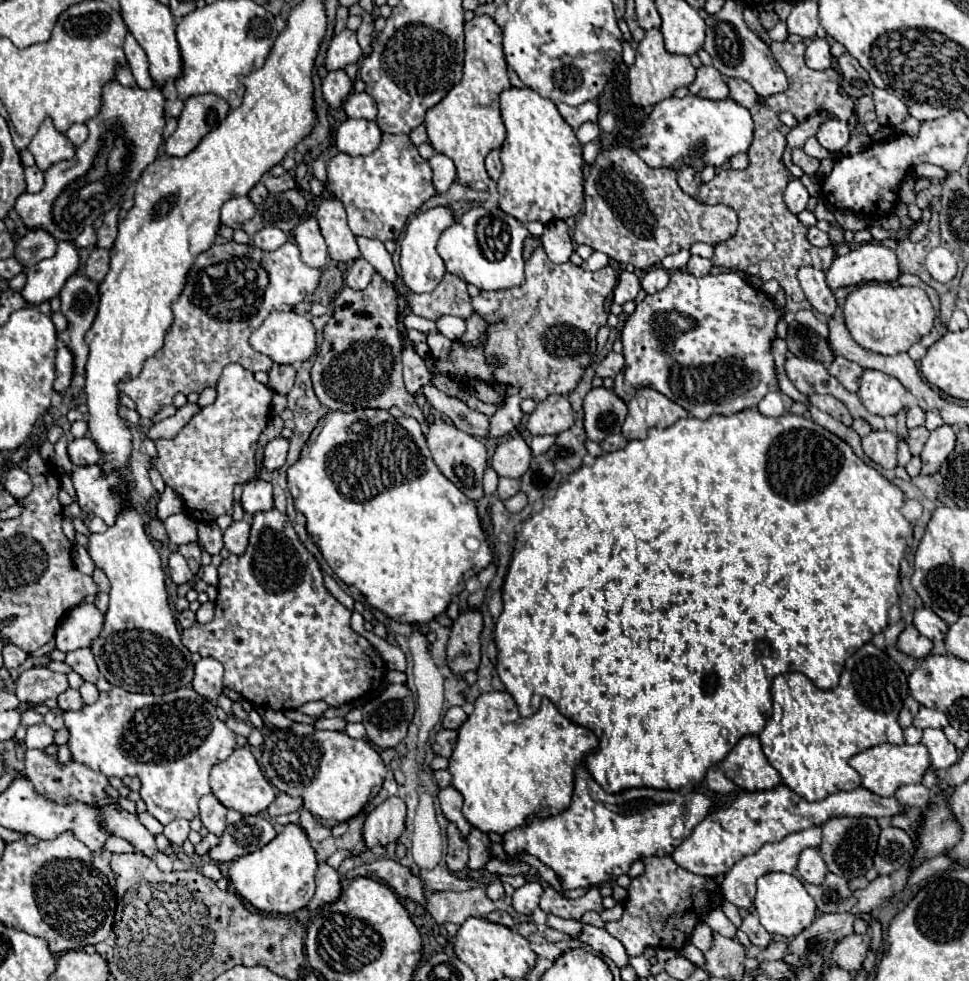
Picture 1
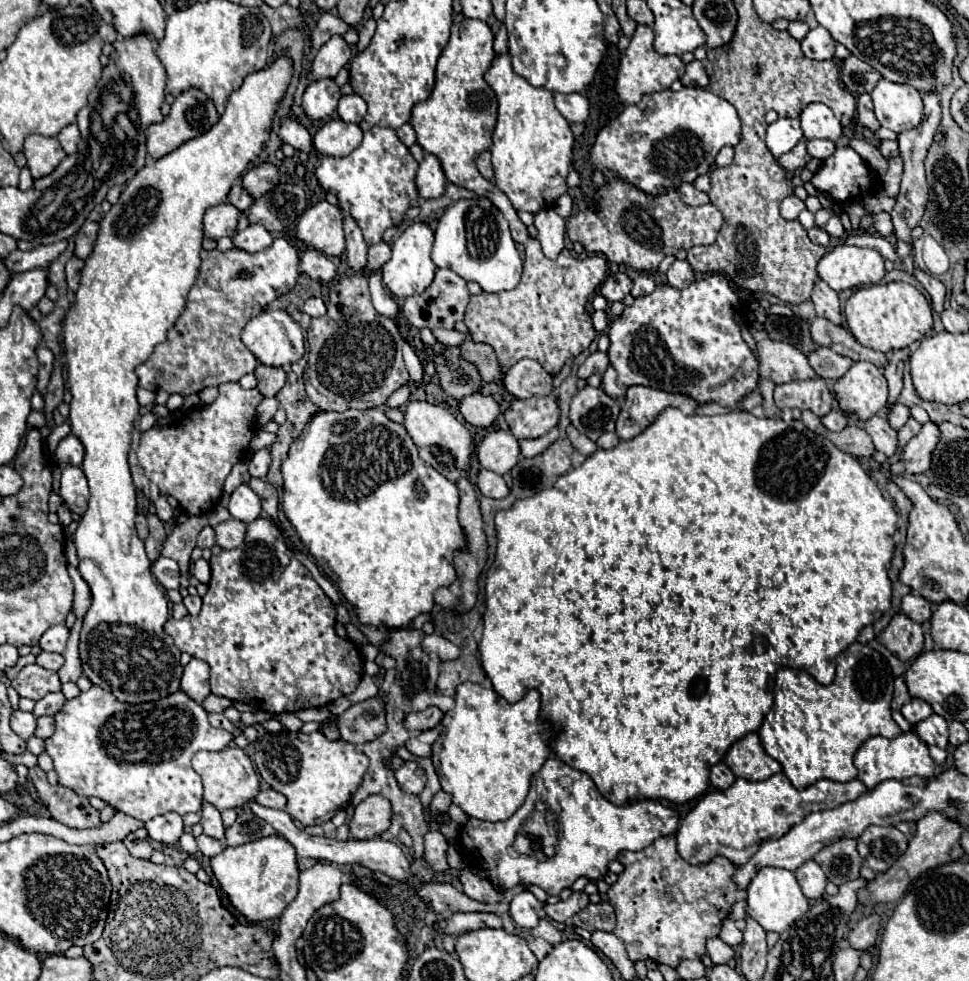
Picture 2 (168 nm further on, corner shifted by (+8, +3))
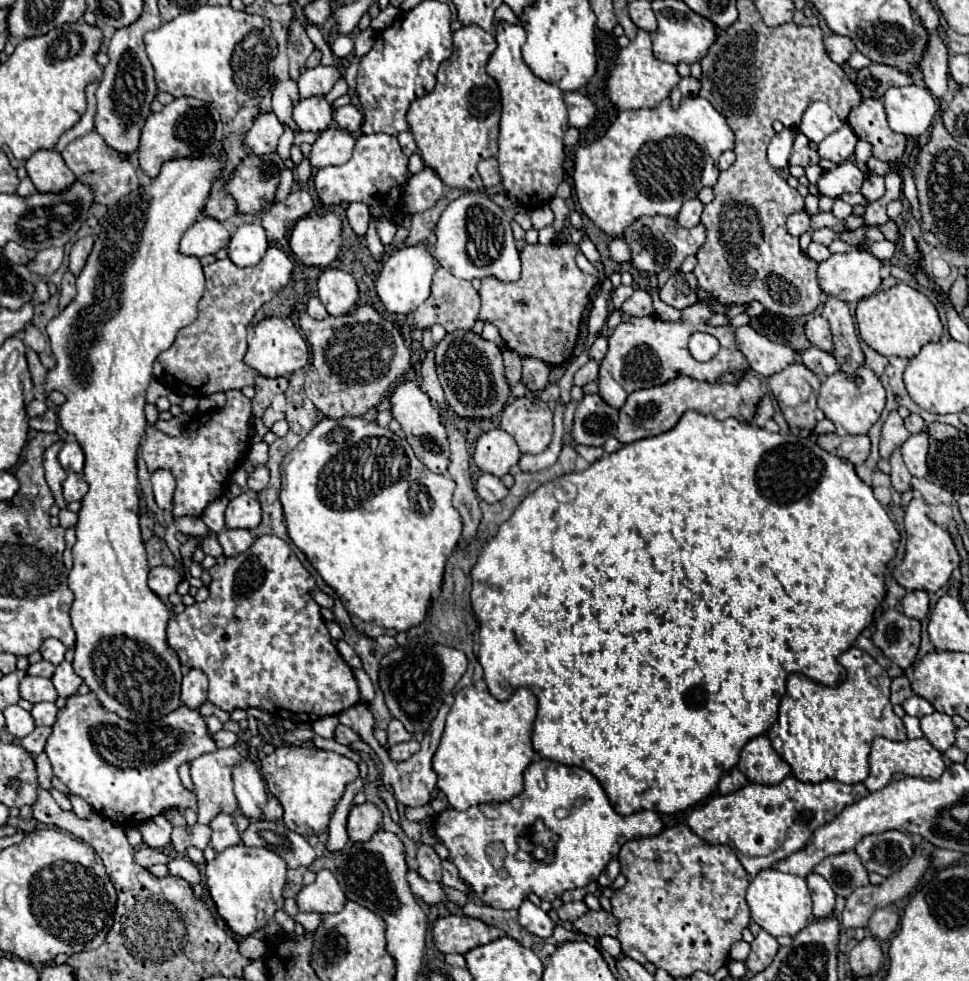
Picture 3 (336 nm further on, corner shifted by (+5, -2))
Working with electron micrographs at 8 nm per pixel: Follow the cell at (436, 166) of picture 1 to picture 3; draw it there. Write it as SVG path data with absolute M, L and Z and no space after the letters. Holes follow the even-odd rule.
M424 168L420 174L410 176L404 186L402 204L408 212L424 212L432 208L444 196L444 182L432 168Z

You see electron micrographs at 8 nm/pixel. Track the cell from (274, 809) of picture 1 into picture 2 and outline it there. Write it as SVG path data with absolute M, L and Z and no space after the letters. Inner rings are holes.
M273 789L259 791L255 799L257 799L257 803L261 803L265 807L271 807L271 809L285 809L285 805L287 805L287 799L281 793L273 791Z

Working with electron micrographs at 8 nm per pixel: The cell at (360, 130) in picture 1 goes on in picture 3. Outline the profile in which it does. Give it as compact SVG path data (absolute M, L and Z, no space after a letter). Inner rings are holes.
M330 126L324 132L320 132L318 140L312 144L310 164L312 168L340 166L350 160L354 146L356 146L356 140L350 132Z

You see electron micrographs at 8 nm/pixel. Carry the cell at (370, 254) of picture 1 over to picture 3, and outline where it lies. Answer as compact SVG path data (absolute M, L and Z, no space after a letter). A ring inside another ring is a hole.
M284 80L284 82L278 82L276 88L274 88L274 94L272 94L272 110L274 114L278 116L278 120L288 126L294 134L298 134L298 126L296 122L292 120L292 110L294 106L300 102L300 96L298 96L298 88L296 88L296 82L292 80Z

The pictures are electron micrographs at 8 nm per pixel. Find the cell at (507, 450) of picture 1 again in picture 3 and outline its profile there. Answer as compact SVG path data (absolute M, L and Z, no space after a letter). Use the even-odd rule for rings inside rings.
M504 430L484 432L476 442L474 462L482 472L490 472L498 478L510 472L512 466L518 464L522 452L516 440Z

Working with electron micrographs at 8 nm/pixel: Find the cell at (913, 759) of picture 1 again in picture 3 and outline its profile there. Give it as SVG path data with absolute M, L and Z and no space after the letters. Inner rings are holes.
M874 738L872 742L872 750L870 750L870 776L864 780L866 788L870 792L876 792L880 788L884 788L894 774L904 774L904 776L914 776L914 778L934 778L938 780L944 772L944 760L942 754L938 750L934 750L934 746L930 746L928 740L920 738L920 740L904 740L904 742L892 742L886 738Z

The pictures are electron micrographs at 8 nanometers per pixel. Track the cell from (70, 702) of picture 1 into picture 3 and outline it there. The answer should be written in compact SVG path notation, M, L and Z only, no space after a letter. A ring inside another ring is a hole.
M40 702L40 704L34 704L32 708L32 718L36 726L52 726L56 722L56 714L58 714L58 708L54 702Z

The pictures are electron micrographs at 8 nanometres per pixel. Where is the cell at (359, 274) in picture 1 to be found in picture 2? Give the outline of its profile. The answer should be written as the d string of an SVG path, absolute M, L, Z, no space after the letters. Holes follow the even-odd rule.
M347 215L345 217L345 237L347 237L347 249L345 249L345 255L347 255L347 261L353 269L363 269L367 265L367 243L363 239L363 233L357 225L357 221Z

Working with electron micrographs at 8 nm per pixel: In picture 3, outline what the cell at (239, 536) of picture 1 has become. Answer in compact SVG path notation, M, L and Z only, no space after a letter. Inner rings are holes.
M224 528L222 532L218 532L218 542L224 548L224 556L234 556L248 550L254 542L254 536L250 530Z

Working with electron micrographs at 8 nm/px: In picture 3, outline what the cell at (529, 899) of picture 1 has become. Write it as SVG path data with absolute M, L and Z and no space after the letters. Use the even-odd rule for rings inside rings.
M524 900L518 912L520 912L520 924L522 924L522 928L526 928L530 934L540 936L540 938L552 936L554 922L536 904L532 904L530 900Z

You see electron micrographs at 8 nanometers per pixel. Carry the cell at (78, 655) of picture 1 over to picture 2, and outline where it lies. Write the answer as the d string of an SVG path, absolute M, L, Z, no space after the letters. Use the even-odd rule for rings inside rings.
M41 651L37 655L37 663L45 669L51 669L51 671L57 671L61 665L63 665L63 655L59 653L47 653L47 651Z

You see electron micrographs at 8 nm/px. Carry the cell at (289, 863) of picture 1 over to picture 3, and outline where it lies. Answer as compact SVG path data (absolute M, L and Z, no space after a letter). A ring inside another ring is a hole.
M236 844L216 854L212 862L206 862L206 882L210 896L216 902L218 914L238 936L250 936L274 920L276 910L284 906L286 888L286 860L266 848L250 848Z

